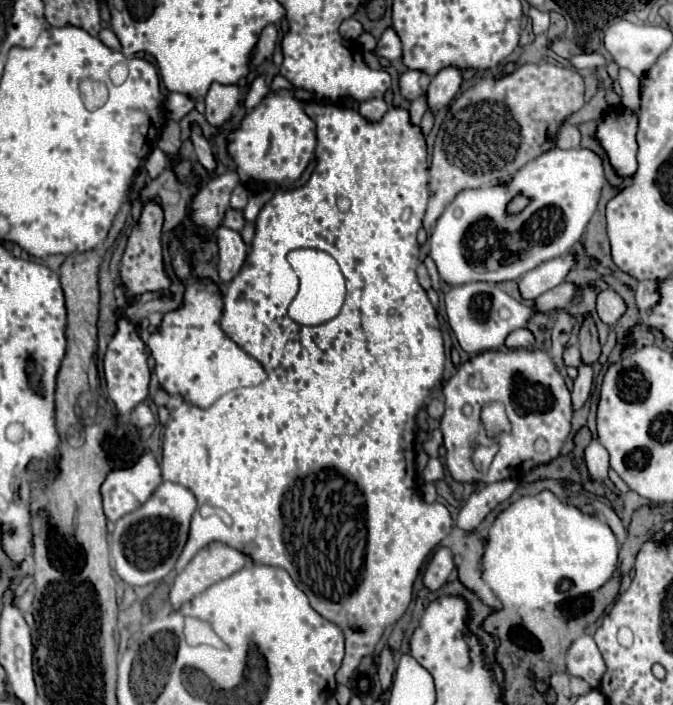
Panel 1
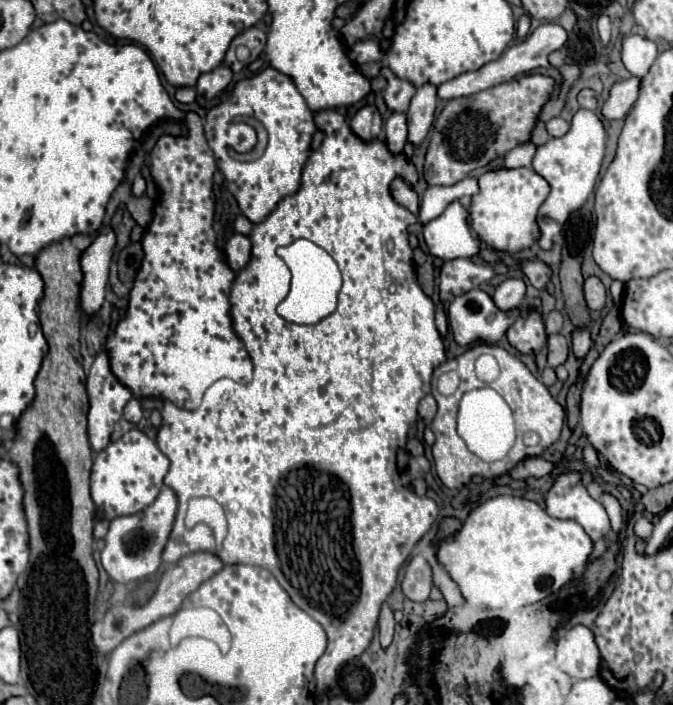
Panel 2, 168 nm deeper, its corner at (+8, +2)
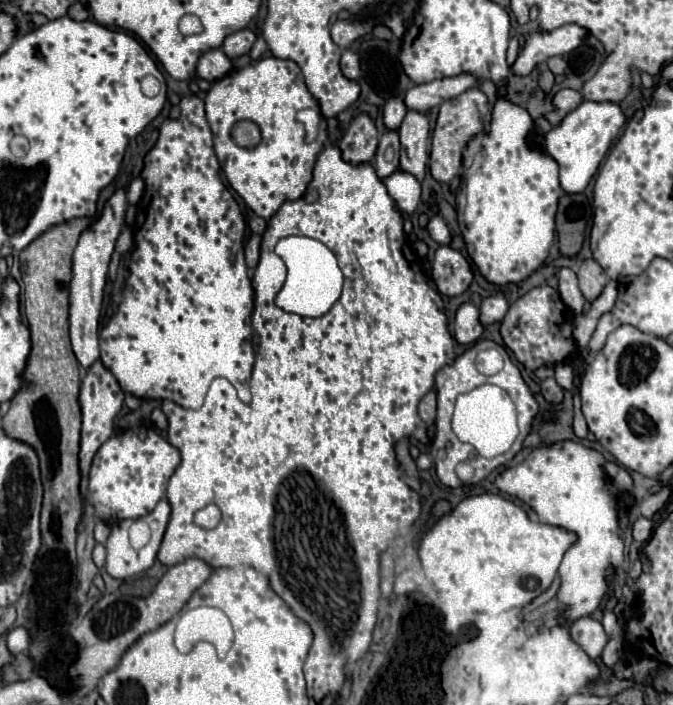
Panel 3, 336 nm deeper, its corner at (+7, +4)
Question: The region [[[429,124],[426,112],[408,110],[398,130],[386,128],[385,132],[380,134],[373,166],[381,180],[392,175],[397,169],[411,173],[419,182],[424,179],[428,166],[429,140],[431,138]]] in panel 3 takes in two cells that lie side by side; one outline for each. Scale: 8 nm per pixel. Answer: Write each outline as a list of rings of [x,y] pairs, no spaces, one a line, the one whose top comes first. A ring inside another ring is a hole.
[[[408,110],[398,127],[401,142],[399,169],[411,173],[419,182],[424,179],[428,166],[429,124],[426,112]]]
[[[386,128],[380,134],[379,146],[374,157],[373,166],[381,180],[399,169],[401,142],[396,129]]]

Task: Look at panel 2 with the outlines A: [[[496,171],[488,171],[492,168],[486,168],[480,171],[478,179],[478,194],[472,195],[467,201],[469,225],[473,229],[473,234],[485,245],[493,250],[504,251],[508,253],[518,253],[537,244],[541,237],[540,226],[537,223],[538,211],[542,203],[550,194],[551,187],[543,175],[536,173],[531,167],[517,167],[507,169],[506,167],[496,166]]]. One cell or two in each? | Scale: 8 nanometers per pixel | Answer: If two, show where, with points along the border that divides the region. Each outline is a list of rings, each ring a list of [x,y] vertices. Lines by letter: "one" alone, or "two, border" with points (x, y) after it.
A: one

